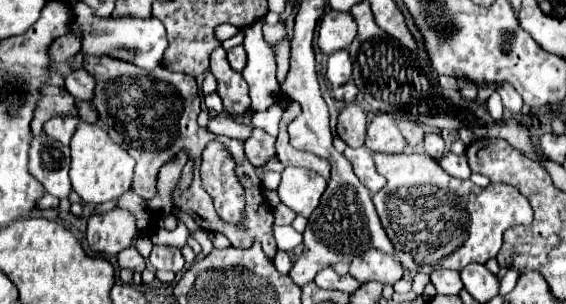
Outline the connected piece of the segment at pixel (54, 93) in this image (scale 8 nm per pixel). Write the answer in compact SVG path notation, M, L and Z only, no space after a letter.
M44 86L42 90L42 100L38 102L34 120L32 120L32 134L42 132L44 124L52 116L66 116L66 114L76 114L76 100L62 88L56 86Z

